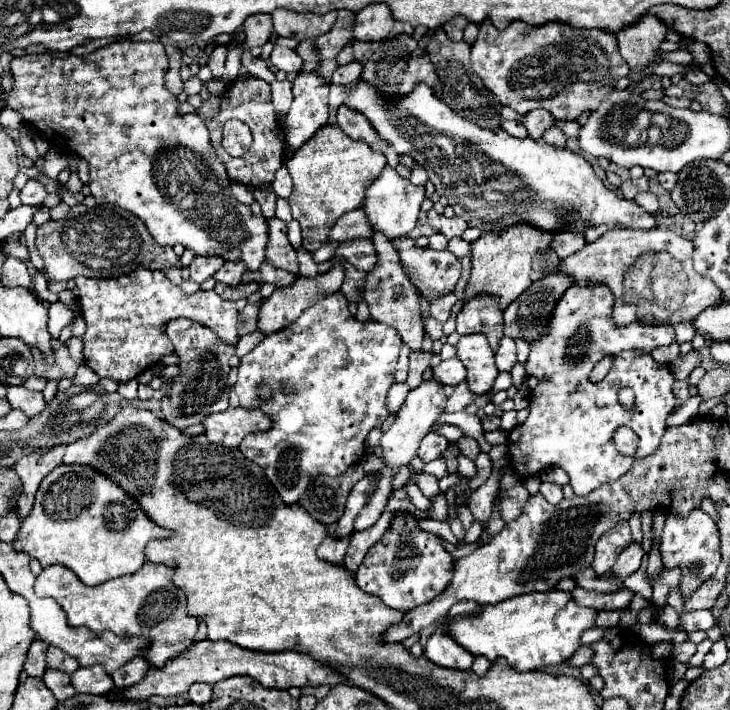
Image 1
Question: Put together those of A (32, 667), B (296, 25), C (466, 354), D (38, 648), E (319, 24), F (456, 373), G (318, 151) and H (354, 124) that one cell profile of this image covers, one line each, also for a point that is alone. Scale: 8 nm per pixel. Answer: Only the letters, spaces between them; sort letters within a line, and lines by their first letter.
A D
B E
C
F
G
H

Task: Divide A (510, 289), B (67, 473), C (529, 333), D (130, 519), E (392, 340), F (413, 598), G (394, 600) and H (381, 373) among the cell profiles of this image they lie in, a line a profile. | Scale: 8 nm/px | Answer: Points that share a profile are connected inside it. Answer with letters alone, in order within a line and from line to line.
A
B D
C
E H
F G

